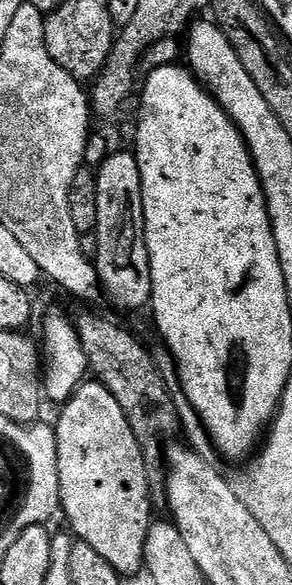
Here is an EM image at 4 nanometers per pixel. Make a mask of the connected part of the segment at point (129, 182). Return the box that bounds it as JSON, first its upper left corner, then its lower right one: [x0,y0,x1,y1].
[94,151,152,308]

